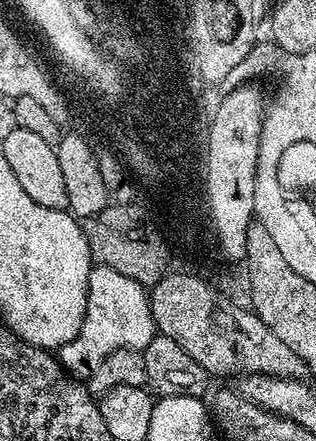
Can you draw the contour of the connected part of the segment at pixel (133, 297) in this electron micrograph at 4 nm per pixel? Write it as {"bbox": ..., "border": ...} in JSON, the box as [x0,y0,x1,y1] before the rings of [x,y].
{"bbox":[59,264,155,378],"border":[[[97,264],[89,271],[83,326],[79,326],[79,334],[74,340],[59,350],[59,363],[66,373],[85,378],[95,366],[99,366],[99,362],[103,362],[103,358],[107,358],[107,354],[120,348],[144,350],[154,335],[155,325],[146,285],[140,284],[135,278],[127,278],[127,274],[119,274],[119,270]]]}

